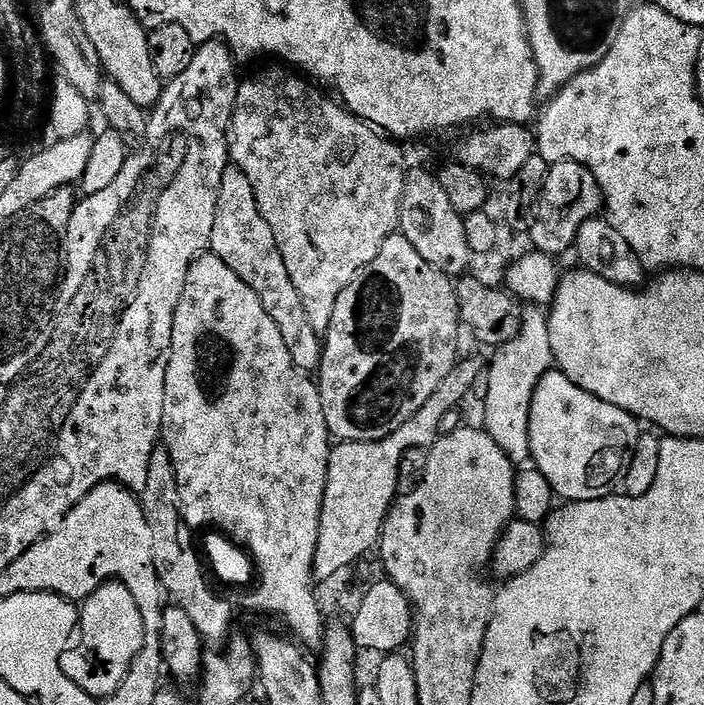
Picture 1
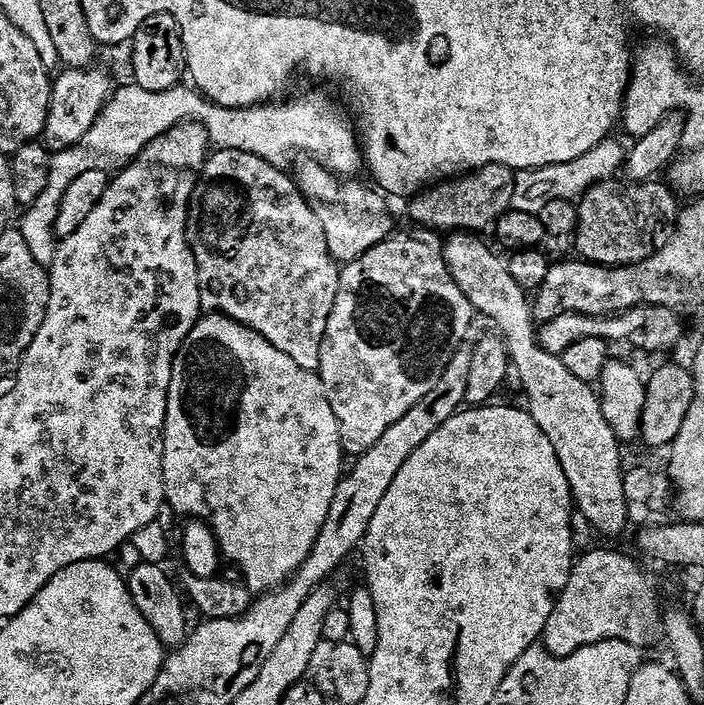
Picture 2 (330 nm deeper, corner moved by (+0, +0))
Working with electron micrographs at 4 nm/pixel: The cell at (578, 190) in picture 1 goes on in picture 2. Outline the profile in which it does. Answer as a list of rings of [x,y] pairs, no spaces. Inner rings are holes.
[[[613,178],[595,184],[578,200],[575,255],[590,264],[601,264],[607,268],[624,268],[628,264],[640,264],[650,258],[658,247],[656,235],[663,230],[664,224],[671,225],[678,215],[677,193],[667,183],[661,182],[628,182],[619,184]]]

